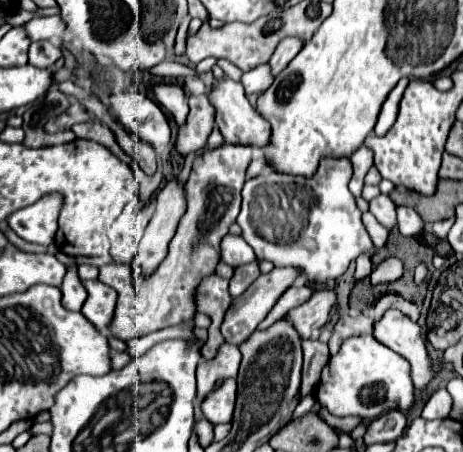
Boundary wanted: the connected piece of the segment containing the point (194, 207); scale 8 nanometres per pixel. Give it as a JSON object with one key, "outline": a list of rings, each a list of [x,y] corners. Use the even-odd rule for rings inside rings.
{"outline":[[[224,143],[216,149],[206,149],[194,159],[192,173],[184,185],[186,213],[178,221],[176,235],[170,241],[166,261],[160,263],[156,273],[148,281],[140,281],[140,289],[132,285],[132,267],[112,263],[100,267],[100,281],[118,293],[116,313],[110,323],[110,335],[130,341],[152,331],[186,323],[194,317],[194,289],[198,281],[214,273],[220,259],[220,241],[228,233],[228,227],[240,213],[240,191],[244,185],[244,169],[252,159],[250,145]]]}

